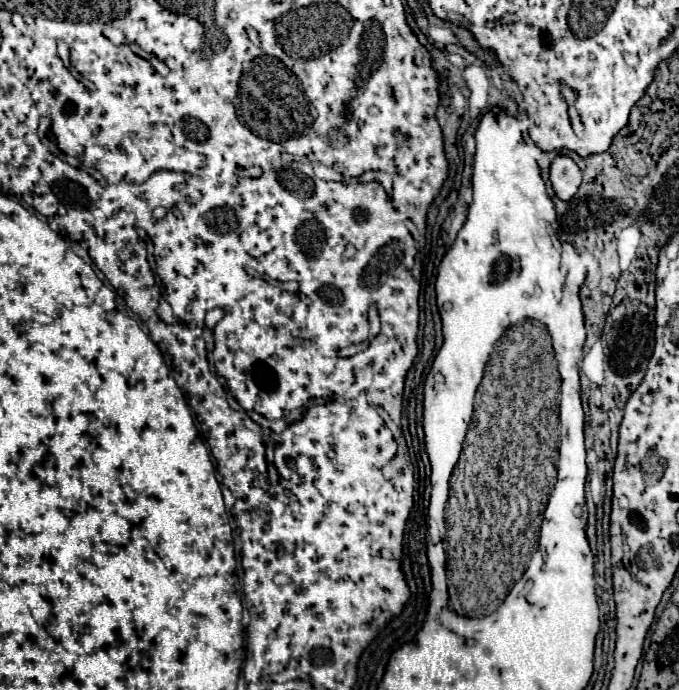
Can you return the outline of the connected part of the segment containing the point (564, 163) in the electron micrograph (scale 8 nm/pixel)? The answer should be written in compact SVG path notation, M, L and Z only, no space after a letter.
M558 155L550 167L550 183L558 199L570 201L582 183L582 171L570 157Z

